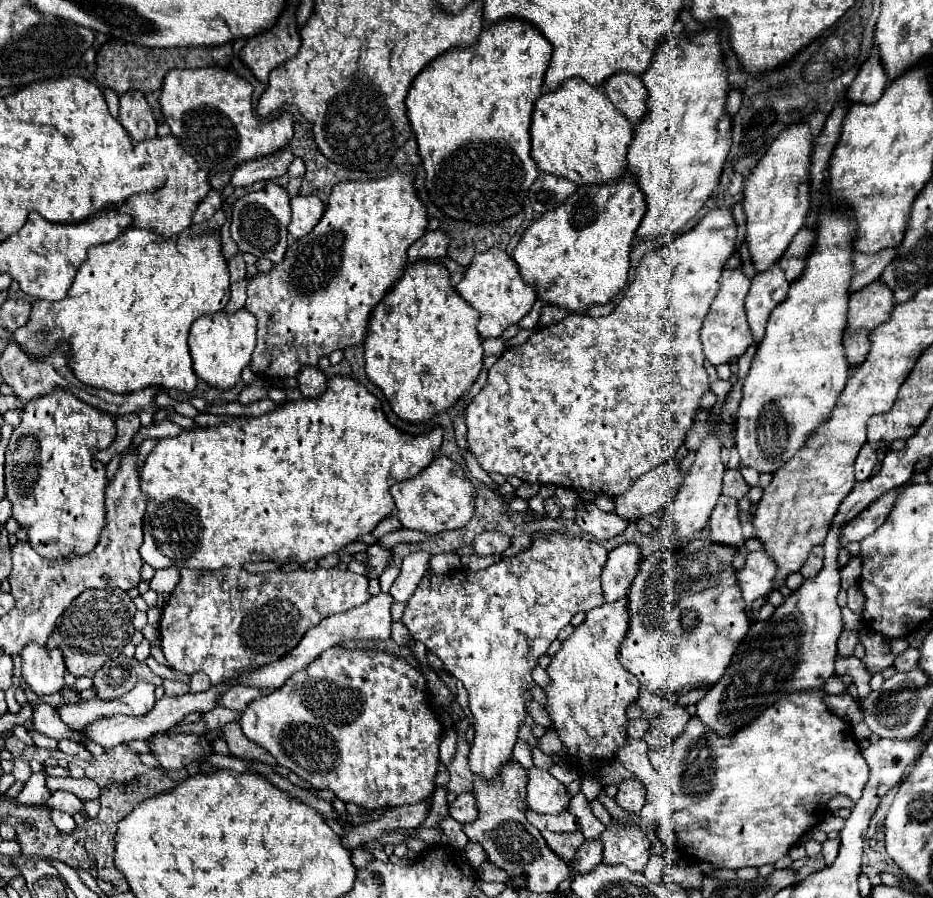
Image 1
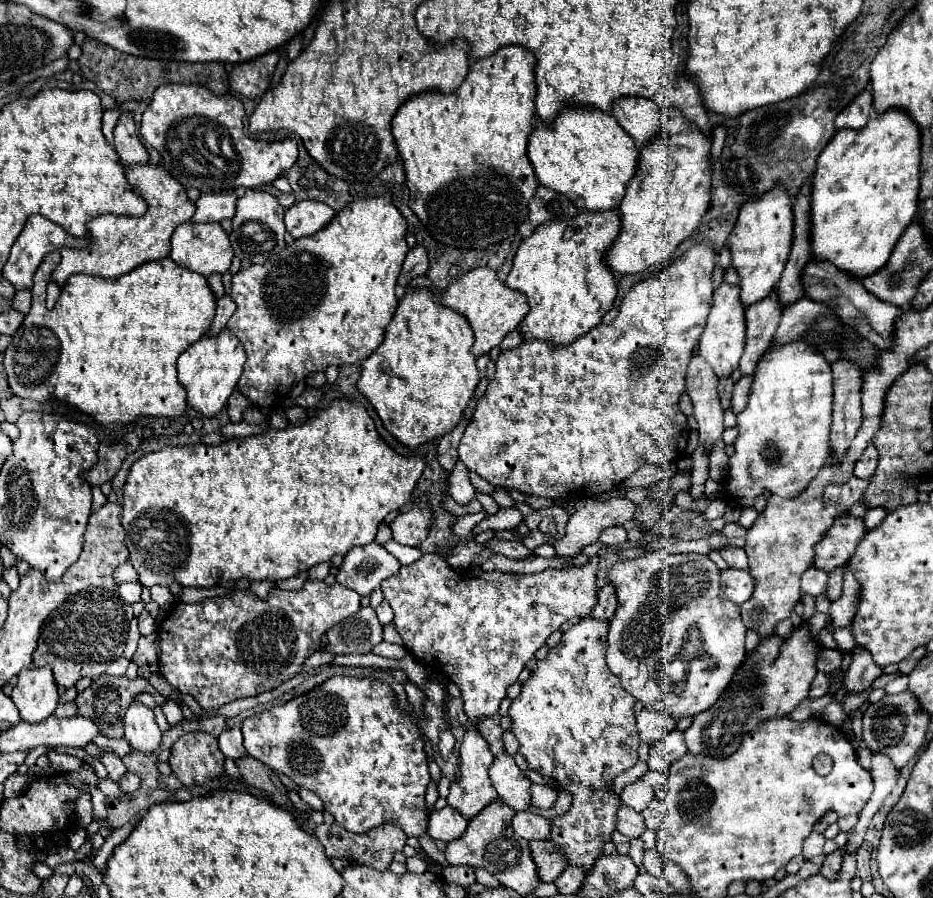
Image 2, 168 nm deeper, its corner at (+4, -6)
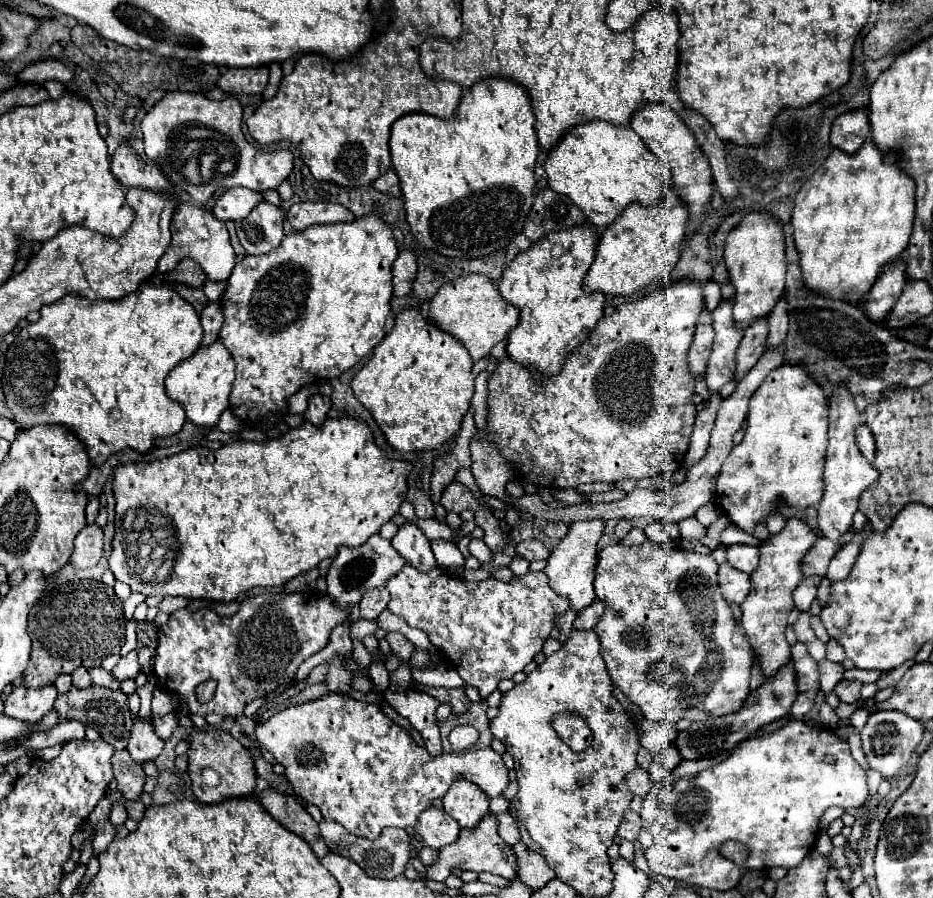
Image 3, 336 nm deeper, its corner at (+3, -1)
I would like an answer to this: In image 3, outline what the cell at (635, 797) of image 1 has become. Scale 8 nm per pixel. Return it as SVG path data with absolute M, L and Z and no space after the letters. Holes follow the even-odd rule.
M628 810L626 816L624 816L624 820L622 820L622 824L620 824L620 828L618 828L620 838L630 840L630 842L636 842L640 830L642 830L642 820L640 820L640 816L638 816L636 812Z

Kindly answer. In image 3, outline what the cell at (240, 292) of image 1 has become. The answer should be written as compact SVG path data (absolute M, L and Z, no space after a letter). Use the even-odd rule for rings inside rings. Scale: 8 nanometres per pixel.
M210 302L210 306L206 306L206 310L200 316L200 324L204 330L202 346L210 346L212 342L218 340L222 328L222 306L218 302Z

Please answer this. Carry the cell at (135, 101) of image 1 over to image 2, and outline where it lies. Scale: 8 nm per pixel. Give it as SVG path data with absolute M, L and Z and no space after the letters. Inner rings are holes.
M129 111L121 113L117 127L115 127L113 147L117 149L117 153L119 153L119 157L125 165L149 161L147 149L139 139L139 133L137 133L137 127L135 127L135 121L133 121L133 113L129 113Z

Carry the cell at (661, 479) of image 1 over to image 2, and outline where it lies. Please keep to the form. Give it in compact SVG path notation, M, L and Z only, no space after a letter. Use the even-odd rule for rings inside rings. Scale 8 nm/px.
M625 495L613 497L605 503L595 499L573 501L573 515L567 523L567 535L555 541L555 551L561 557L573 557L581 547L591 545L599 539L601 531L607 527L623 525L635 519L637 505Z

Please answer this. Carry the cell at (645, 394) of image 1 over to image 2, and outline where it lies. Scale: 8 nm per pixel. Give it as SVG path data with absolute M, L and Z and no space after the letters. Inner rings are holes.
M705 241L701 245L695 245L685 253L683 257L675 259L671 265L667 265L661 273L651 275L637 285L633 285L627 295L621 301L619 315L611 325L597 325L589 333L577 337L569 345L555 345L553 341L539 341L539 339L529 339L523 341L515 349L501 351L497 359L497 371L493 379L487 385L487 391L479 399L479 405L473 413L471 423L467 425L461 445L459 445L459 459L467 465L469 471L477 473L483 477L487 483L495 487L505 487L505 489L519 489L525 495L535 495L535 497L547 497L555 499L559 503L567 501L579 501L579 499L589 499L597 497L601 493L617 489L629 475L637 471L641 463L647 465L667 465L671 461L679 461L685 457L685 447L687 447L687 417L679 411L679 397L685 393L685 377L687 377L687 367L689 359L693 357L695 345L699 341L699 335L705 327L705 319L709 315L711 303L713 303L713 283L711 283L711 273L717 263L717 251L713 249L711 241Z

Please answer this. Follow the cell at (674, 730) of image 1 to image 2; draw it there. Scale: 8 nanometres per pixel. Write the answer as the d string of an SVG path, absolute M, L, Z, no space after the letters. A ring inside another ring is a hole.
M673 729L665 739L651 745L649 759L647 759L649 771L665 771L673 761L677 761L685 753L687 753L687 747L685 747L683 733L679 729Z

